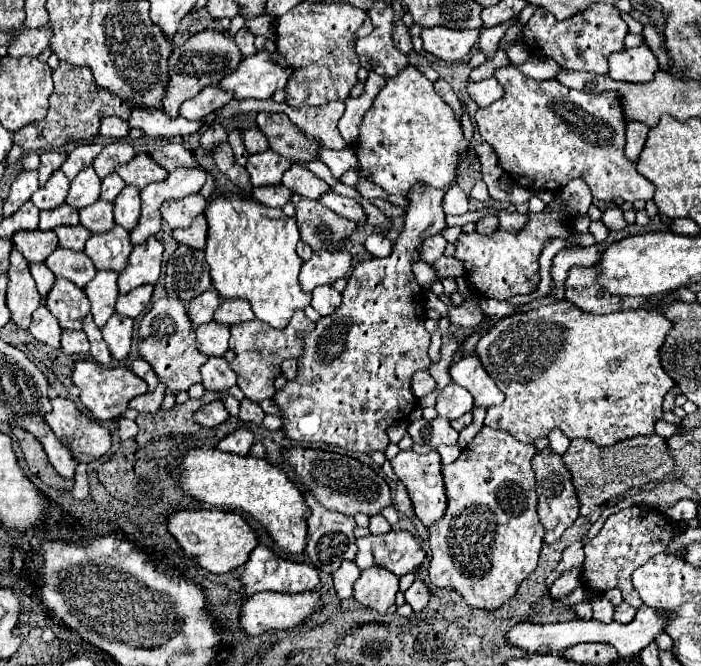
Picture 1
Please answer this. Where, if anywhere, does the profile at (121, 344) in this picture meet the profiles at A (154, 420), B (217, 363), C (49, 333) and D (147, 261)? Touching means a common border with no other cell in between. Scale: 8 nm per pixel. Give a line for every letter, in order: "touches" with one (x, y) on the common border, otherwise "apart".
A: apart
B: apart
C: apart
D: apart

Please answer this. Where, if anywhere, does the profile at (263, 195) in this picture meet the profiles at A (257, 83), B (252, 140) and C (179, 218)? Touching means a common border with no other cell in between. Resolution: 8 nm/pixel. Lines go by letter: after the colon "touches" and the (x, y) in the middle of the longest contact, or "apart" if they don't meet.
A: apart
B: apart
C: apart

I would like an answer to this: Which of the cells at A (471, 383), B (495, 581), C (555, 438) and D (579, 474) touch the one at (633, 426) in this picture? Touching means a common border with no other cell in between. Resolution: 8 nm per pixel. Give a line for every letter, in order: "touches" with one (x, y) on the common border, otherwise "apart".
A: touches (493, 380)
B: touches (509, 434)
C: touches (561, 432)
D: touches (613, 443)

